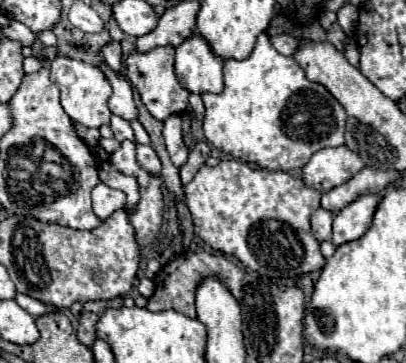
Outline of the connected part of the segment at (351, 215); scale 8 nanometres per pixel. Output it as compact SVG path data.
M379 193L363 195L361 199L353 201L351 205L347 205L337 213L333 221L333 239L331 239L335 247L343 243L351 243L367 231L369 219L373 217L373 207L377 207L377 199L381 199Z

